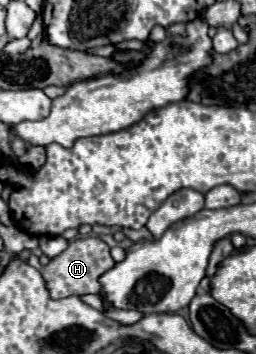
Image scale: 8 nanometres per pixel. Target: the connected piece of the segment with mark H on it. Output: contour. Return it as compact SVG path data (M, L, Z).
M76 238L68 244L68 248L50 260L48 266L42 268L42 276L48 282L48 290L52 298L66 298L66 296L80 296L80 294L100 294L100 274L104 274L108 268L114 266L114 260L110 256L110 248L100 238Z

